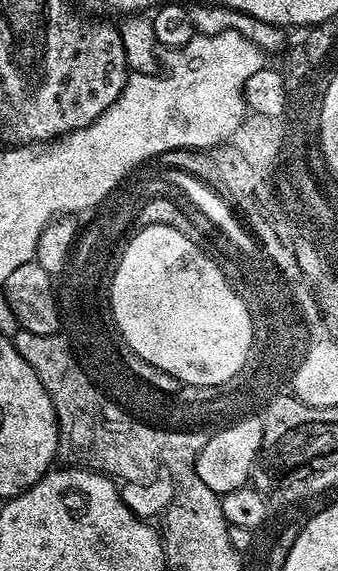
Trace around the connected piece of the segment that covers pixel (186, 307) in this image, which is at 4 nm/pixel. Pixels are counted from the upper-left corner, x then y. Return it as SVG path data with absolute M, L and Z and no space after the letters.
M147 226L137 228L129 237L129 245L118 263L118 269L114 271L113 285L109 291L109 301L113 307L113 317L117 328L123 334L127 346L139 354L141 360L153 364L159 370L167 370L167 374L175 374L177 380L187 382L191 388L194 384L210 384L225 381L225 376L232 376L233 371L241 365L243 358L243 346L249 344L249 320L243 318L241 304L235 302L235 294L238 289L234 288L227 279L227 273L217 264L213 257L207 255L191 238L179 234L179 230L171 230L171 226Z

